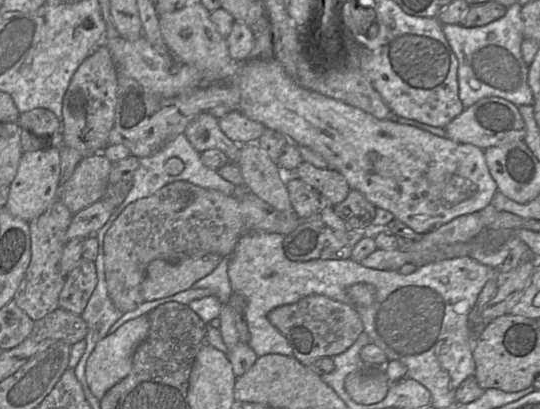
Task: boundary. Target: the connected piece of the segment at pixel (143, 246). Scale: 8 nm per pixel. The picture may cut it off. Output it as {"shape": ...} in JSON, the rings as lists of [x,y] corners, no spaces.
{"shape":[[[187,181],[170,183],[153,195],[126,206],[106,232],[104,269],[108,297],[118,310],[127,313],[145,302],[142,282],[151,261],[177,262],[208,253],[230,257],[245,234],[266,232],[288,235],[301,221],[293,208],[292,211],[278,211],[251,192],[237,198]]]}

